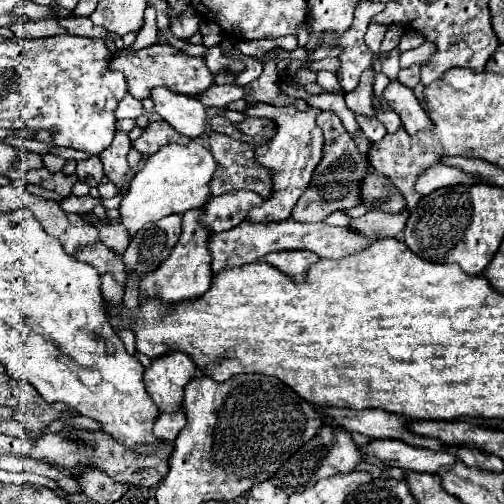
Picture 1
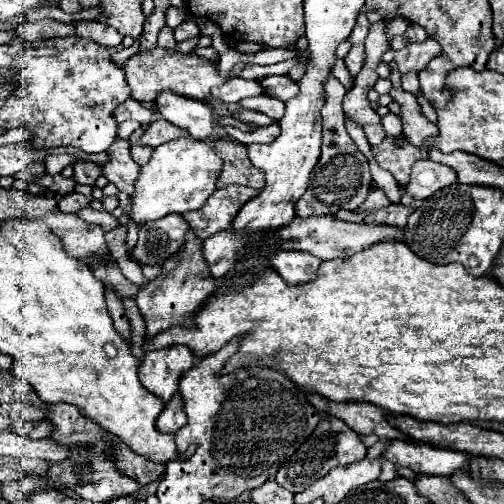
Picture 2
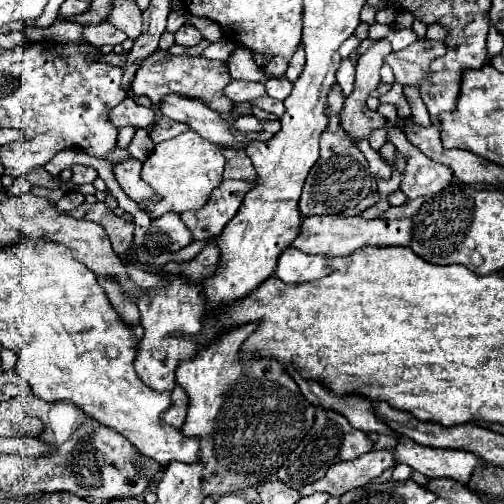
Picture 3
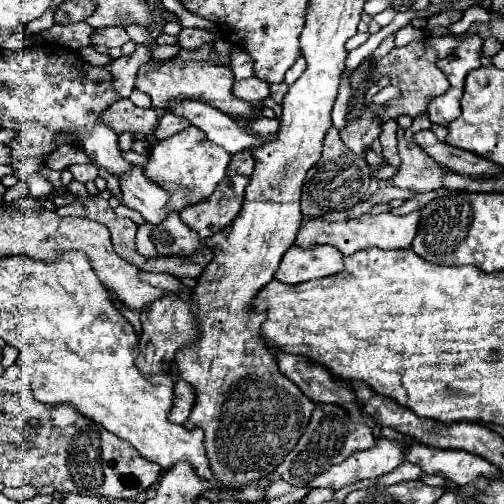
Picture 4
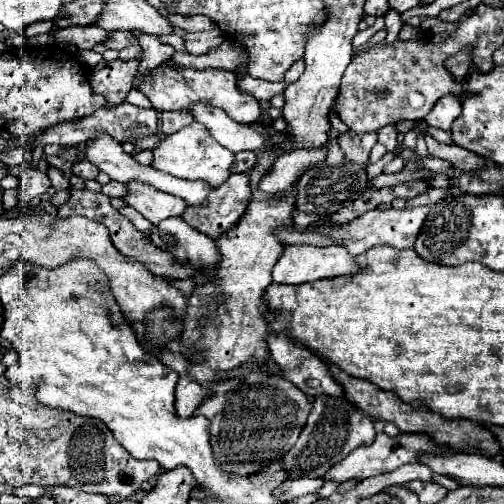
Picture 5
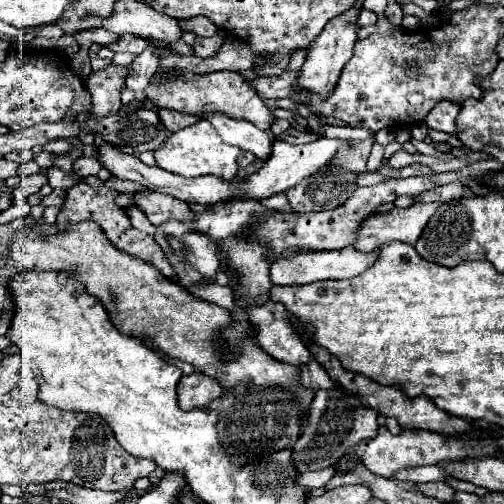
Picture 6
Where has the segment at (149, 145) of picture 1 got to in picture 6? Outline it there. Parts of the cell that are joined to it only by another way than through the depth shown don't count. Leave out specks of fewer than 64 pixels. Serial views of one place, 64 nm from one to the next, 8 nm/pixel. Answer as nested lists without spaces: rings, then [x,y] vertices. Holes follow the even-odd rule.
[[[158,110],[158,116],[160,116],[160,122],[164,124],[164,128],[170,130],[170,132],[192,126],[192,124],[196,124],[200,120],[194,114],[184,114],[184,112],[174,112],[174,110]]]

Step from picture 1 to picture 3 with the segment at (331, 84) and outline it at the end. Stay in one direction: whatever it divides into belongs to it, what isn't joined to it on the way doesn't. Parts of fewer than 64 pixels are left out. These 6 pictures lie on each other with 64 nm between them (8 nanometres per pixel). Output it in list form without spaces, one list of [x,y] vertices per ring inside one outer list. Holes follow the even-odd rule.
[[[336,84],[336,88],[332,88],[332,92],[328,94],[328,128],[322,132],[320,138],[320,158],[316,166],[310,170],[300,196],[298,208],[302,216],[342,214],[344,210],[356,208],[370,194],[372,178],[368,172],[368,162],[364,154],[356,148],[356,144],[348,140],[344,128],[340,128],[338,114],[342,112],[342,104],[344,104],[344,94],[342,88]]]

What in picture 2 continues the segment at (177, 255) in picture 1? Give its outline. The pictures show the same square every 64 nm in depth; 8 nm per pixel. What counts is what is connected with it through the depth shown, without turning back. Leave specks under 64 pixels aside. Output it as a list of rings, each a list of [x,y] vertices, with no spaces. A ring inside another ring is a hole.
[[[186,232],[186,242],[178,258],[166,260],[162,272],[152,280],[140,286],[136,304],[144,316],[148,336],[154,336],[158,330],[166,330],[176,324],[192,324],[196,310],[204,304],[204,298],[216,290],[216,280],[208,276],[208,264],[204,264],[202,244],[196,238],[196,232]]]

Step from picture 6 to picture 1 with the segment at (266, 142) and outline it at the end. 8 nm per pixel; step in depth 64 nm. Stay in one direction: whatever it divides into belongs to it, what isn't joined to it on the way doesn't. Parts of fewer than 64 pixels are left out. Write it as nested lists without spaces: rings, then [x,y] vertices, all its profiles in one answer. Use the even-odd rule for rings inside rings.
[[[152,88],[156,114],[166,120],[178,134],[196,138],[206,130],[206,108],[190,96],[170,92],[168,88]]]

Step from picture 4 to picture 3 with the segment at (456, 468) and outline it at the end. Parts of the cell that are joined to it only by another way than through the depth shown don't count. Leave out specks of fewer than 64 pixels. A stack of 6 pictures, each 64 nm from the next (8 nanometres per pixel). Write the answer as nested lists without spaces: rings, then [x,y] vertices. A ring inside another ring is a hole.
[[[400,438],[394,446],[396,464],[408,464],[428,478],[452,478],[466,484],[472,470],[484,464],[478,456],[464,450],[444,450],[416,444],[410,438]]]

